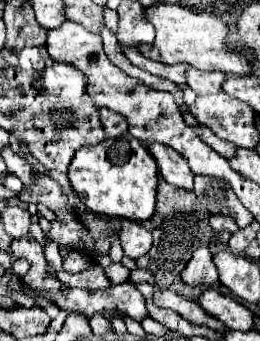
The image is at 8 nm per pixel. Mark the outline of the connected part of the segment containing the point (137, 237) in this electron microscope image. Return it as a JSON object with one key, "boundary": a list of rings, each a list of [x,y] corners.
{"boundary":[[[120,220],[120,242],[124,248],[124,254],[132,260],[144,256],[152,246],[152,234],[132,220]]]}

